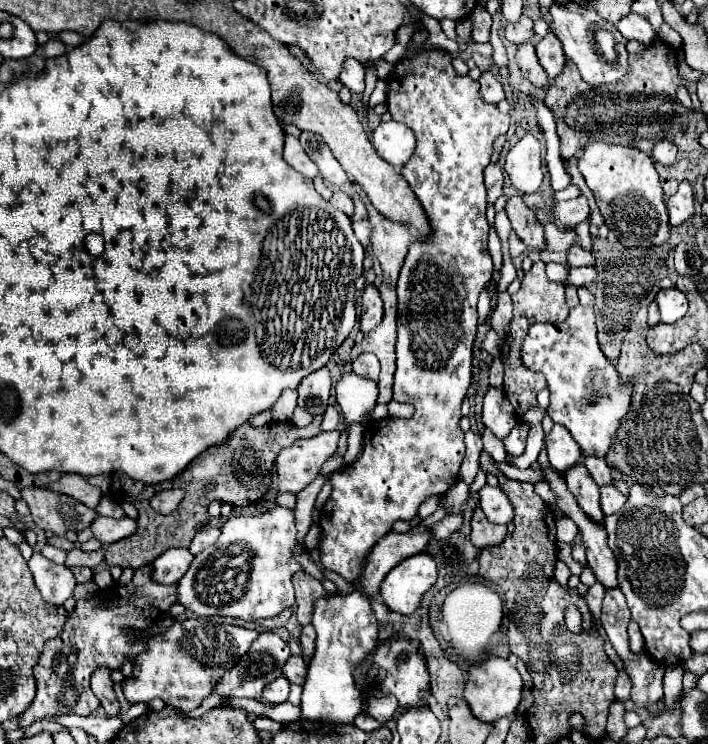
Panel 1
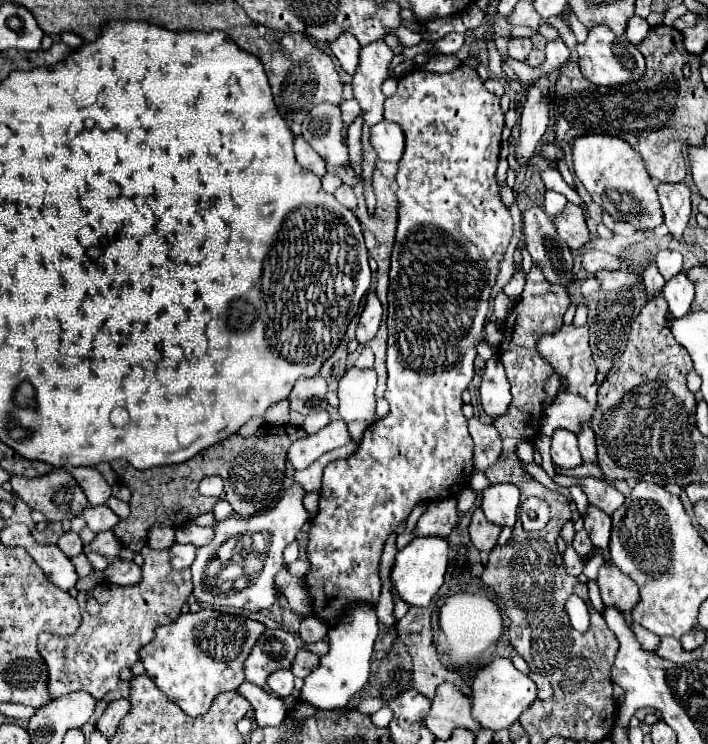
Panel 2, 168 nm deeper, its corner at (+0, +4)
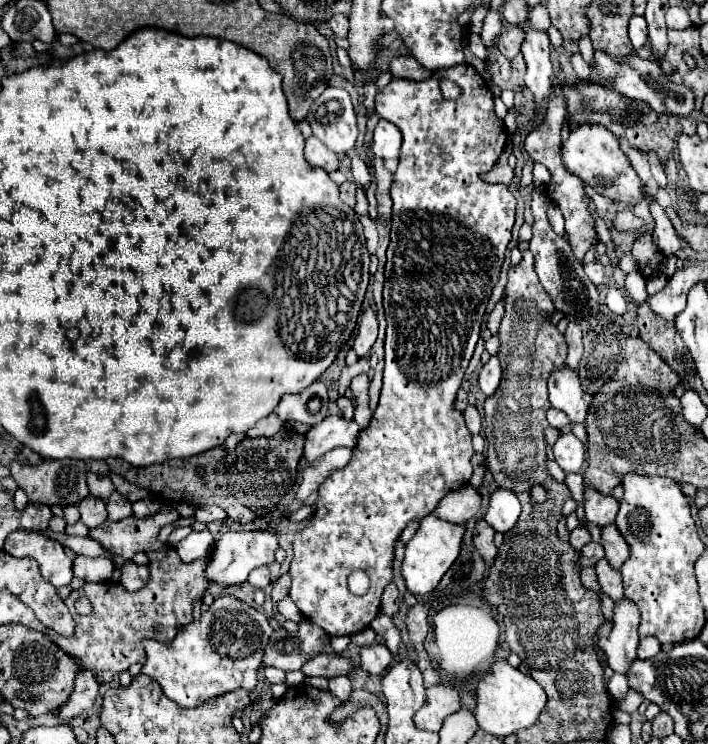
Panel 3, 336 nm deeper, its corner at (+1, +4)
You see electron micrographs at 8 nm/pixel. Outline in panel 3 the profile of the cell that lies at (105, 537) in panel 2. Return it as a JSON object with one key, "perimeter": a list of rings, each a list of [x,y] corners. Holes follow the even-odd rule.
{"perimeter":[[[162,509],[158,515],[136,519],[128,517],[126,521],[104,521],[100,527],[90,529],[90,537],[98,541],[110,555],[132,559],[138,551],[162,549],[158,543],[158,531],[166,525],[180,519],[176,509]]]}

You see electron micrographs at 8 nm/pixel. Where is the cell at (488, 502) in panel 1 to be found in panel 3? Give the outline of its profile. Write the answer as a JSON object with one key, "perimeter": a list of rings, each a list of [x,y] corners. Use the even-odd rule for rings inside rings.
{"perimeter":[[[502,487],[494,489],[494,493],[490,495],[488,511],[484,515],[486,523],[496,531],[506,533],[518,521],[518,515],[520,515],[520,501],[516,493]]]}

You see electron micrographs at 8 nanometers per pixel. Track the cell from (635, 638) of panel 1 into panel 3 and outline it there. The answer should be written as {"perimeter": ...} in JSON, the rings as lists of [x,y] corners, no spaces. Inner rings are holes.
{"perimeter":[[[640,637],[638,643],[638,657],[640,659],[650,659],[660,651],[660,641],[656,641],[654,637]]]}

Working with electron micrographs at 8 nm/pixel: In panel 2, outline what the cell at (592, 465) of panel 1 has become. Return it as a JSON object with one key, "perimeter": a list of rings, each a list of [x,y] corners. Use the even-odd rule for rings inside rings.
{"perimeter":[[[583,425],[583,429],[577,433],[577,441],[579,441],[579,451],[583,455],[583,461],[593,463],[597,459],[597,451],[595,451],[595,435],[589,425]]]}

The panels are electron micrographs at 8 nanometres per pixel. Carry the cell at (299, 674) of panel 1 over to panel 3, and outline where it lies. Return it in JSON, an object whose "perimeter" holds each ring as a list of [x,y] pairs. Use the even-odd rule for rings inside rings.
{"perimeter":[[[320,653],[316,657],[312,657],[310,661],[304,663],[302,673],[304,675],[322,675],[322,677],[336,677],[336,675],[350,675],[352,673],[352,663],[336,653]]]}

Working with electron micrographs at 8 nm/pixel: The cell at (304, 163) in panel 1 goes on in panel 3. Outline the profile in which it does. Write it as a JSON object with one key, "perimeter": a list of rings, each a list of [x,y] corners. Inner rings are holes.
{"perimeter":[[[316,137],[306,139],[306,147],[304,147],[304,159],[312,165],[312,167],[320,167],[324,171],[336,171],[338,169],[338,157],[334,153],[330,153],[330,149],[326,149],[326,145],[322,145]]]}

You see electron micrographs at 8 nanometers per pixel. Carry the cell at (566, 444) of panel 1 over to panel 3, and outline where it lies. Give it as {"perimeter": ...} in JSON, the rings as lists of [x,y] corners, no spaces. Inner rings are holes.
{"perimeter":[[[562,431],[558,441],[552,447],[556,463],[562,467],[564,473],[578,473],[584,463],[584,445],[572,431]]]}

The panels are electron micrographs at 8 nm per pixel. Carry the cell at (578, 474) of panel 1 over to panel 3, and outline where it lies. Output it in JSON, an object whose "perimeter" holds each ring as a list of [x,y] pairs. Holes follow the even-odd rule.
{"perimeter":[[[608,523],[608,525],[602,527],[600,543],[602,543],[604,551],[606,551],[606,559],[610,561],[610,565],[614,565],[614,569],[620,569],[622,561],[628,557],[630,551],[628,551],[628,545],[622,539],[622,535],[618,533],[614,523]]]}

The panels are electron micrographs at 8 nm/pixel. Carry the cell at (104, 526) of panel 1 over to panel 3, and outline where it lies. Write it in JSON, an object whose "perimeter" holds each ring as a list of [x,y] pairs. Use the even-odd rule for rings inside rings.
{"perimeter":[[[86,497],[80,505],[80,515],[82,515],[82,523],[88,527],[88,529],[94,529],[98,525],[102,525],[106,519],[108,519],[108,513],[106,513],[106,503],[102,499],[96,499],[96,497]]]}

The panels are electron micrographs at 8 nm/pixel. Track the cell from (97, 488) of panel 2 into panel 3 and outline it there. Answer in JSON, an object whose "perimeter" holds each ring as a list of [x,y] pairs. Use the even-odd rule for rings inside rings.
{"perimeter":[[[88,471],[88,475],[86,475],[86,481],[88,481],[90,495],[94,495],[94,497],[108,499],[108,497],[114,493],[114,485],[112,485],[110,477],[102,477],[102,475],[96,475],[96,473]]]}

